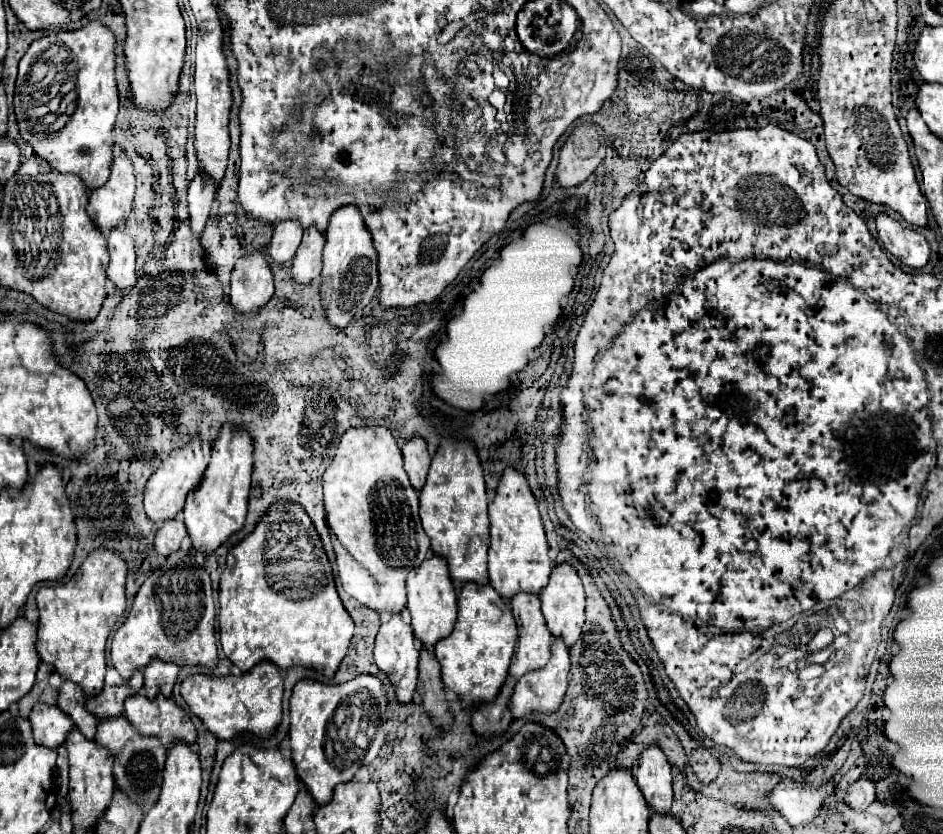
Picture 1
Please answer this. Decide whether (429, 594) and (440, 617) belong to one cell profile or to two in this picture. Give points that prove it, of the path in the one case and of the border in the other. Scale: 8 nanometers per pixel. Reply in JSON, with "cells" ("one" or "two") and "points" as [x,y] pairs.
{"cells":"one","points":[[433,606]]}

